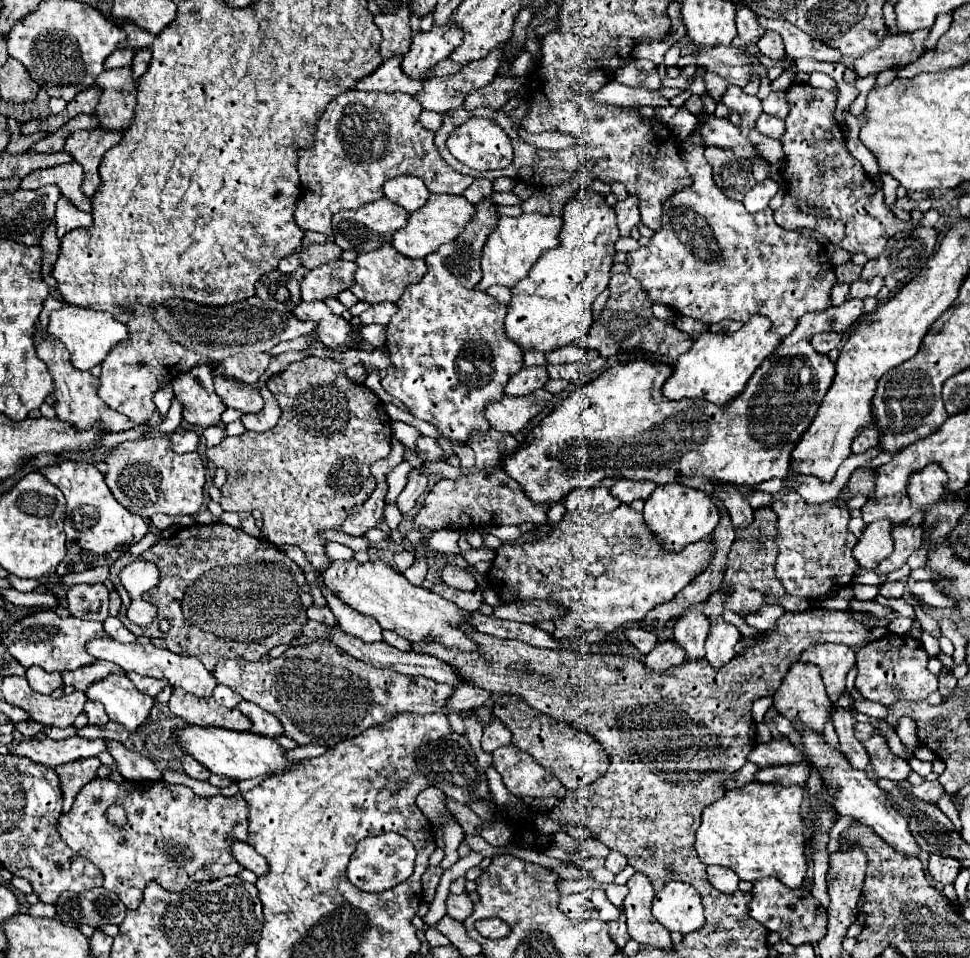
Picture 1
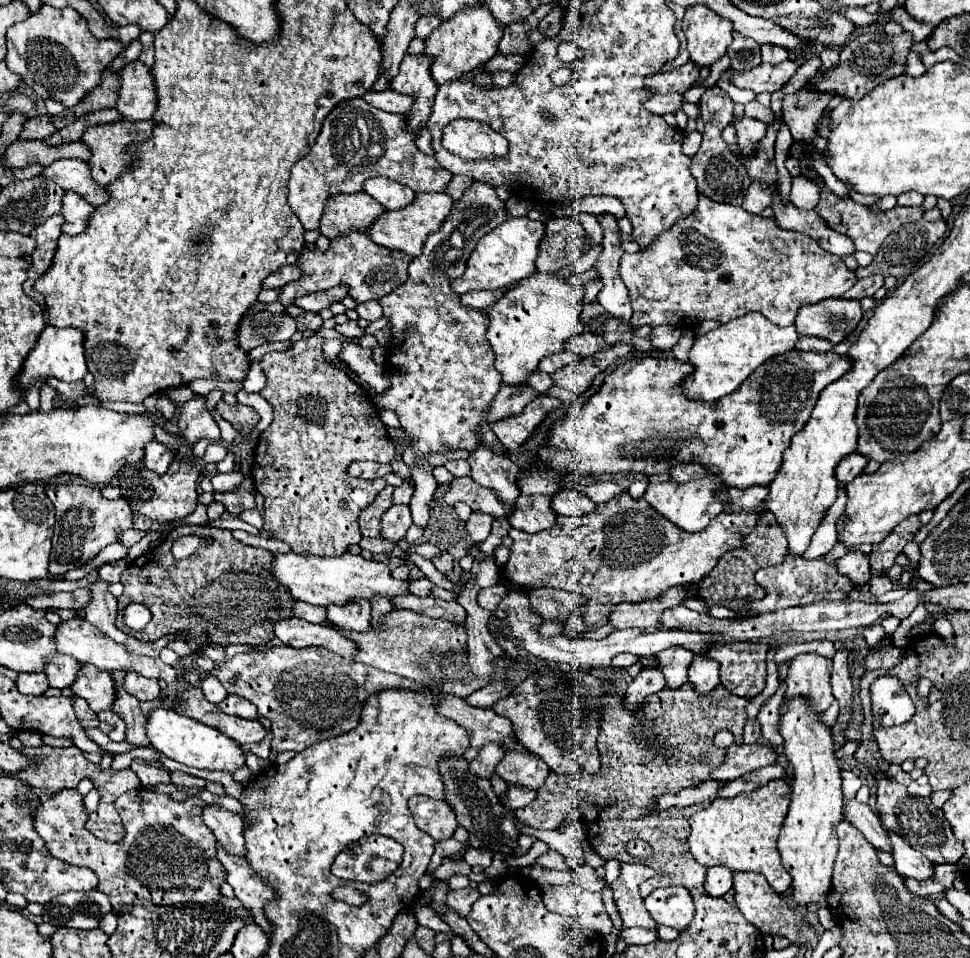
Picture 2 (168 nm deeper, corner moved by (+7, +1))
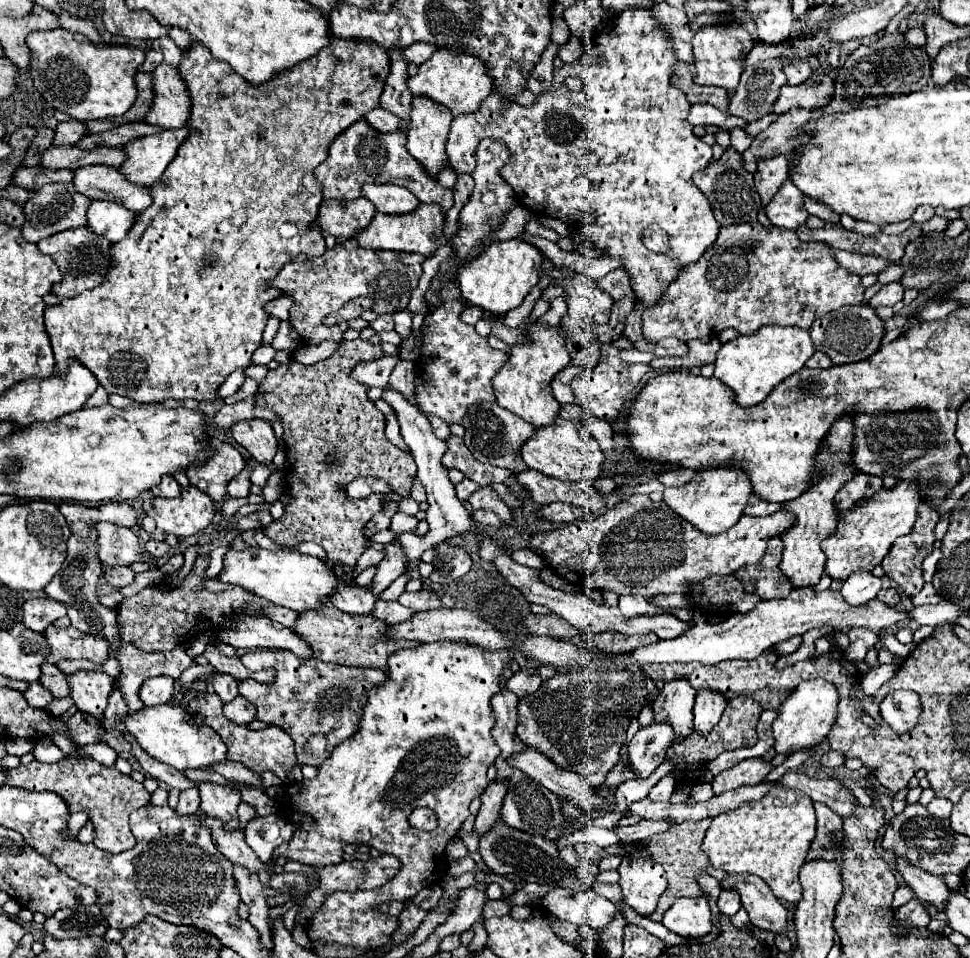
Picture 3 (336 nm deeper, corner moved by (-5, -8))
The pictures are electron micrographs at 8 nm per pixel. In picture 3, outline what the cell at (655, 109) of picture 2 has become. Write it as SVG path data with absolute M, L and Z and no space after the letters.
M691 105L687 121L693 123L693 125L703 125L703 127L705 125L721 125L725 129L745 127L745 121L743 119L737 119L733 115L729 117L729 115L725 115L723 111L719 111L713 105Z

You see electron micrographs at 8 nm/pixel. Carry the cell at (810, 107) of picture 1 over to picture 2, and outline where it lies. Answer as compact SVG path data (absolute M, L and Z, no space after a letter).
M819 178L815 184L817 184L817 188L821 188L821 200L819 200L815 212L817 212L825 222L829 222L835 230L839 230L841 234L849 236L849 238L855 242L855 248L857 248L857 250L863 250L863 252L869 252L869 254L877 254L879 246L881 246L883 240L889 236L889 232L897 230L897 228L899 228L901 224L905 224L907 220L909 220L909 222L915 222L915 220L923 218L923 212L925 212L923 206L909 206L909 208L907 208L907 206L895 206L895 210L889 210L889 212L873 212L869 206L861 206L861 204L853 202L851 196L841 198L841 196L833 194L833 192L827 188L827 184L825 184L823 178Z

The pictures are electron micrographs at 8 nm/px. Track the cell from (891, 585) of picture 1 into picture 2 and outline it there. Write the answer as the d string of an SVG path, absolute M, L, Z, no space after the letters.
M875 576L875 578L871 578L869 584L871 584L871 594L875 594L875 596L881 596L893 588L893 582L887 576Z

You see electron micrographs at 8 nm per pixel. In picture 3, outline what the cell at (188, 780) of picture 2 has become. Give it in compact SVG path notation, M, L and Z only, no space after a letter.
M187 789L179 795L179 805L175 809L177 815L193 815L193 811L199 809L199 789Z

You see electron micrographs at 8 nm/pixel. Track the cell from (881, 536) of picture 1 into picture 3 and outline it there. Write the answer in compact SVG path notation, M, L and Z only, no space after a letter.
M857 571L857 573L849 575L847 581L843 583L841 595L845 597L847 603L857 607L857 605L863 605L863 603L875 599L879 589L881 589L879 577L875 577L873 573L867 573L867 571Z

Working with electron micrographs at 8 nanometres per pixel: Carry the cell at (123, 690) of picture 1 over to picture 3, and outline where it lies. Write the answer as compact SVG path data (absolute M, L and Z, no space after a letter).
M77 671L67 675L71 699L75 707L93 717L103 717L107 697L113 689L113 677L99 671Z

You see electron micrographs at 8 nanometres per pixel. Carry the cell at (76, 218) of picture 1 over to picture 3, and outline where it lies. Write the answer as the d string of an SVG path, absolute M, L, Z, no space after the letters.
M93 201L89 211L87 211L87 225L93 229L93 233L107 237L111 243L117 243L125 239L127 231L135 223L133 211L127 211L121 203L111 203L111 201Z

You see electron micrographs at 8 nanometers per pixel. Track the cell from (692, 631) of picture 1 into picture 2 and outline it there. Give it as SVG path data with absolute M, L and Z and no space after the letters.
M681 646L667 648L659 652L659 666L663 668L667 688L679 688L683 682L687 682L687 670L691 664L693 654L689 650L683 650Z

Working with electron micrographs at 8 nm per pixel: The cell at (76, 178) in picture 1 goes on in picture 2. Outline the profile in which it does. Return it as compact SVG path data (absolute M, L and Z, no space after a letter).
M57 160L43 168L41 176L55 180L55 184L59 184L63 190L77 192L79 196L83 196L83 200L93 206L101 206L103 202L107 202L107 192L91 180L89 164L83 160Z

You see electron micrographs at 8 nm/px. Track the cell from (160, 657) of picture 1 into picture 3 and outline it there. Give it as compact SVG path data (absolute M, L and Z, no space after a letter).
M47 627L43 633L51 653L47 663L59 663L61 659L89 659L93 663L103 663L107 655L107 641L77 631L75 627Z

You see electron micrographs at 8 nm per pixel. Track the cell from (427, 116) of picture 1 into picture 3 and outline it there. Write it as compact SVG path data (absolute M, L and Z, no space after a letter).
M451 167L439 171L439 175L437 175L437 181L439 181L443 187L447 187L447 189L453 189L455 179L457 179L457 173L455 173Z

